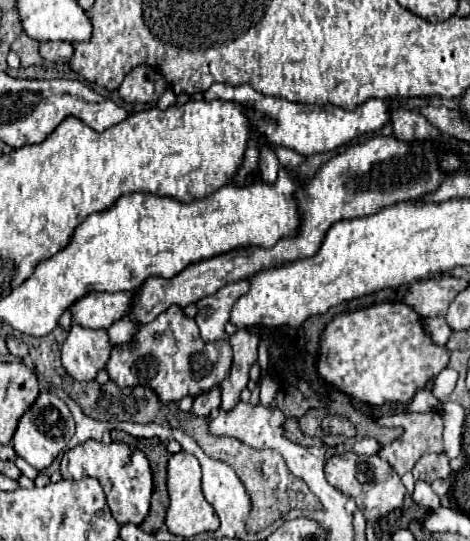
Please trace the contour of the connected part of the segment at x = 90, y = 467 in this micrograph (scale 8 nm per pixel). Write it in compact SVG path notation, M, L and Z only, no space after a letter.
M89 439L83 445L77 445L75 449L67 451L67 461L69 461L69 473L73 479L83 479L83 477L99 479L107 495L111 513L119 525L125 525L125 523L141 525L141 521L149 513L149 501L153 491L153 475L149 469L149 461L141 451L131 449L125 443L113 441L105 445L105 443Z

